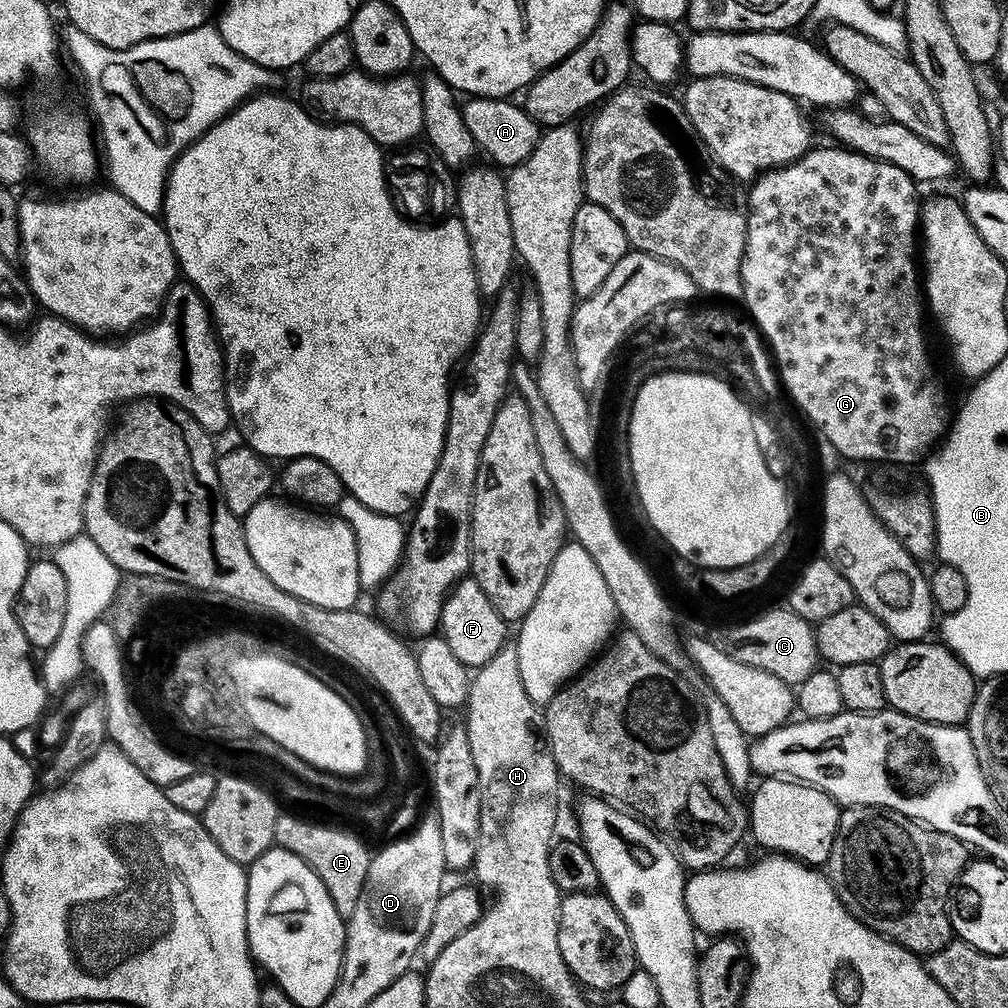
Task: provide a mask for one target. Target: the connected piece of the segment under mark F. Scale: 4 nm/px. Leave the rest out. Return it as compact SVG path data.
M474 578L460 579L449 589L441 608L438 632L450 645L450 650L454 650L458 662L465 664L468 669L481 668L490 662L490 658L494 658L494 654L498 654L509 639L508 628L498 610L494 610L490 598L486 598L486 590L482 590Z

